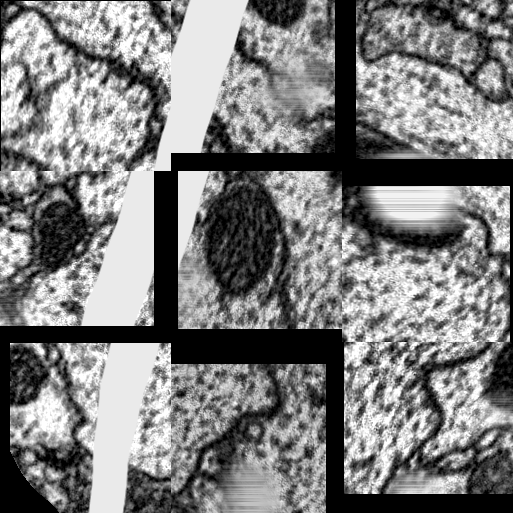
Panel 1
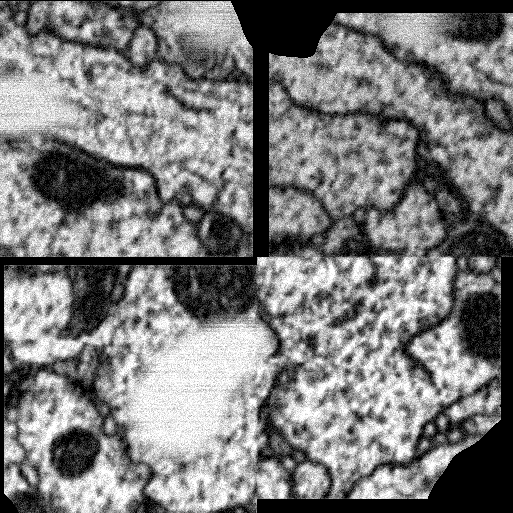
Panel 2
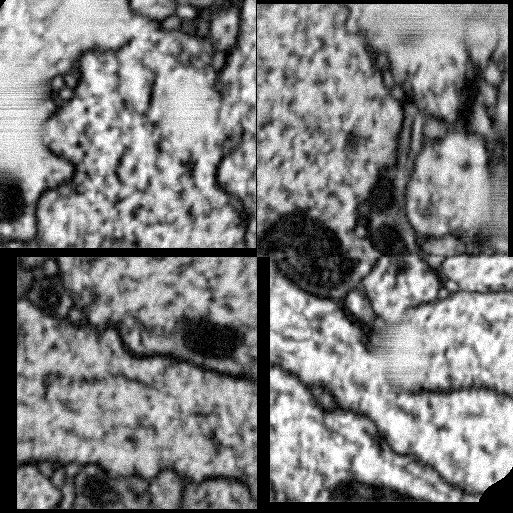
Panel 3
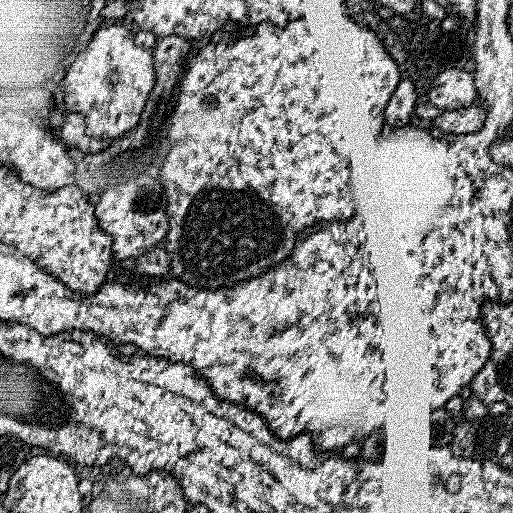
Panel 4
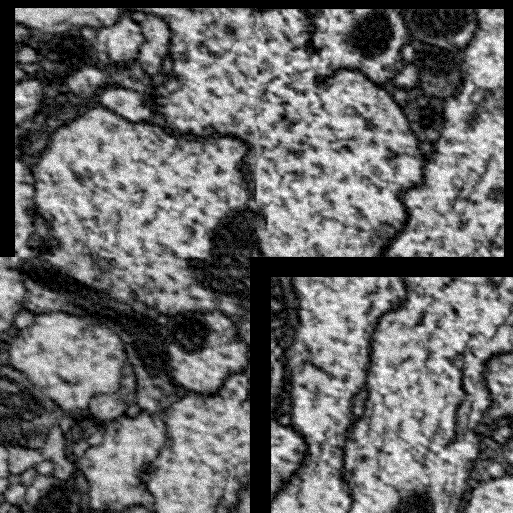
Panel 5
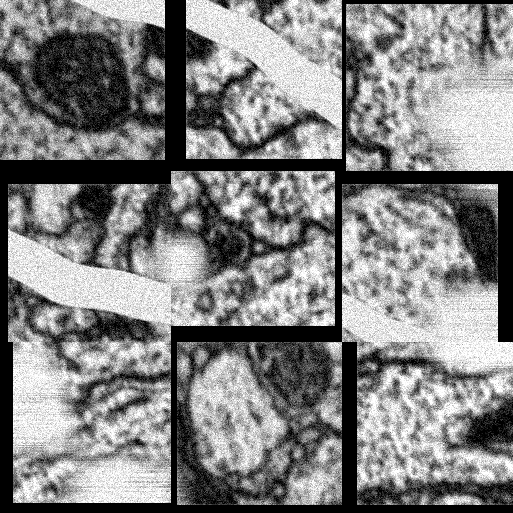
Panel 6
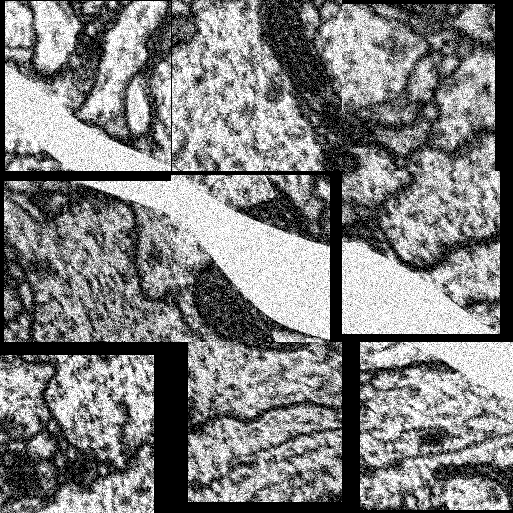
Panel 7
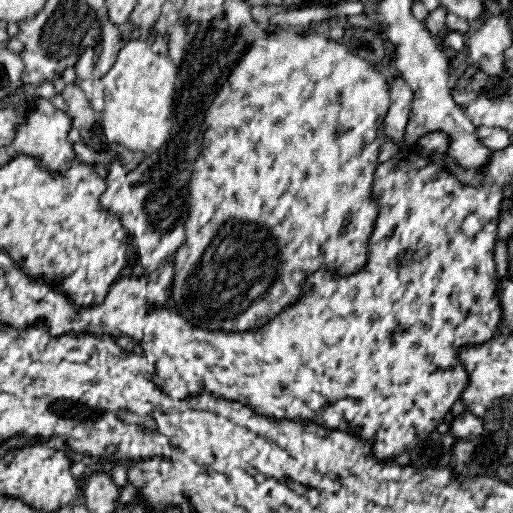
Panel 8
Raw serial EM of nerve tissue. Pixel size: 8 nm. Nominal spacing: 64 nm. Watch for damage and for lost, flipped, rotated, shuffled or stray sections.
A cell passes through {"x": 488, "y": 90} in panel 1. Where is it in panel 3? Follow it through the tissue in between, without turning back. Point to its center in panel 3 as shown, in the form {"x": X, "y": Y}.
{"x": 166, "y": 489}

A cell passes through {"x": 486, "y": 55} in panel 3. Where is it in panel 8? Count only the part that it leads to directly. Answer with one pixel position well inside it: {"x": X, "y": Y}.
{"x": 122, "y": 0}

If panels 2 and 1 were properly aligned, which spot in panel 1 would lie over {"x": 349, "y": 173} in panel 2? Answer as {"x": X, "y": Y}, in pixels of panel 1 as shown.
{"x": 89, "y": 141}

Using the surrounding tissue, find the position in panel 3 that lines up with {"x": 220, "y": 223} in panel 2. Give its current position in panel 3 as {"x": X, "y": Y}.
{"x": 52, "y": 308}

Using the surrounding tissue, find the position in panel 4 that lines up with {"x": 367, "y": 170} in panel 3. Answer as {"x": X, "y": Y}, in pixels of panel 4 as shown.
{"x": 181, "y": 113}

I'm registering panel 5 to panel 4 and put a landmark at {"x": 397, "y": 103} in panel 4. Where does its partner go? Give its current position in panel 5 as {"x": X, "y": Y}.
{"x": 127, "y": 109}

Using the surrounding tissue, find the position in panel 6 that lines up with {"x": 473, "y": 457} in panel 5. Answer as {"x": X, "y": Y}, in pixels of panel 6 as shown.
{"x": 405, "y": 488}

